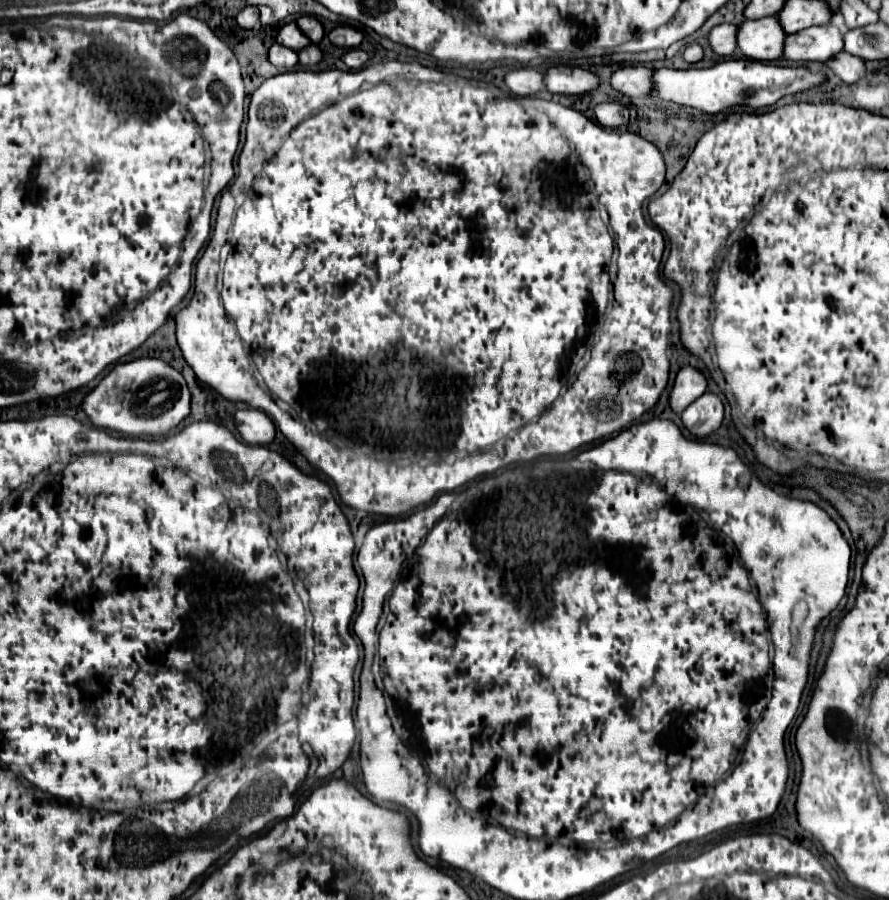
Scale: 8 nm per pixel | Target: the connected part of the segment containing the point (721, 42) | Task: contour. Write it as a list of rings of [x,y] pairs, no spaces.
[[[719,24],[715,26],[709,34],[707,34],[707,42],[711,46],[711,50],[719,56],[729,56],[735,52],[735,32],[737,26],[735,24]]]

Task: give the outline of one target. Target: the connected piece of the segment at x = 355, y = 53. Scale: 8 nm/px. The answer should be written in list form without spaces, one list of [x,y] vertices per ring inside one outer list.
[[[353,48],[353,50],[349,50],[347,54],[343,54],[343,62],[345,62],[349,68],[353,68],[353,70],[363,68],[367,60],[369,60],[369,54],[367,54],[365,50],[361,50],[361,48]]]

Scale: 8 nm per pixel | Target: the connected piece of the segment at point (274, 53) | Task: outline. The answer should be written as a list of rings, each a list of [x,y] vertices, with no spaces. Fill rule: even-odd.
[[[273,44],[269,48],[269,62],[275,64],[277,68],[295,68],[299,64],[299,58],[297,58],[297,52],[295,50],[289,50],[281,44]]]

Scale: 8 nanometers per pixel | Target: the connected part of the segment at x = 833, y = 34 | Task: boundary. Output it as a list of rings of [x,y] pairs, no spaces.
[[[813,26],[785,38],[783,46],[783,60],[791,62],[827,62],[833,54],[841,52],[843,48],[843,34],[831,26]]]

